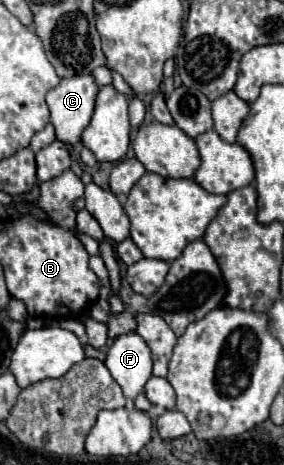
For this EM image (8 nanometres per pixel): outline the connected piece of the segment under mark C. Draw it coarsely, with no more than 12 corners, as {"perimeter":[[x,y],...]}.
{"perimeter":[[64,78],[46,94],[56,138],[80,140],[98,84]]}

